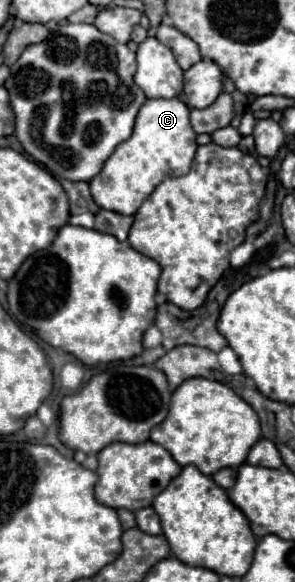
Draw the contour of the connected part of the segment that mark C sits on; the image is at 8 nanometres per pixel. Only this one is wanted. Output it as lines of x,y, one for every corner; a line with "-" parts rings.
178,97
148,99
138,111
132,137
114,149
102,171
90,181
90,191
96,205
122,215
134,215
156,185
172,175
186,175
198,149
196,133
188,115
190,109

